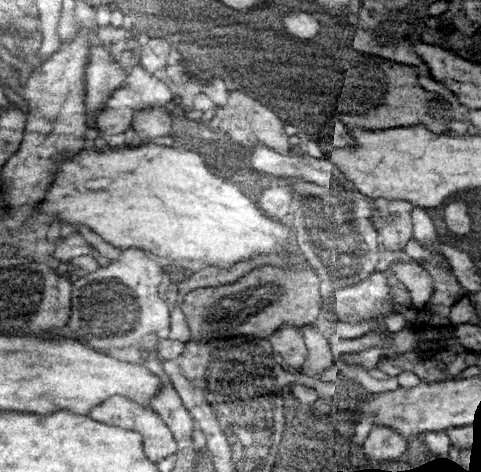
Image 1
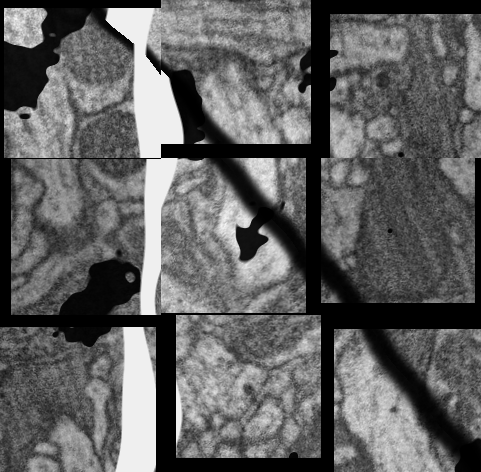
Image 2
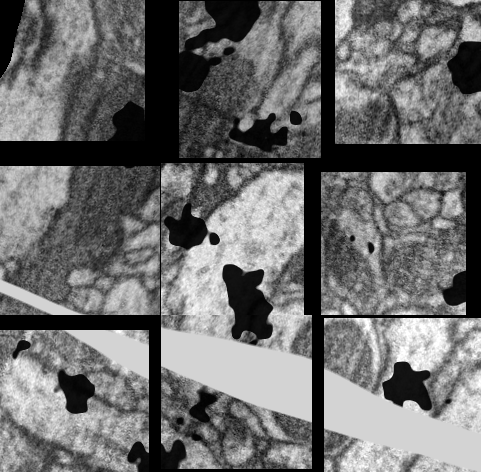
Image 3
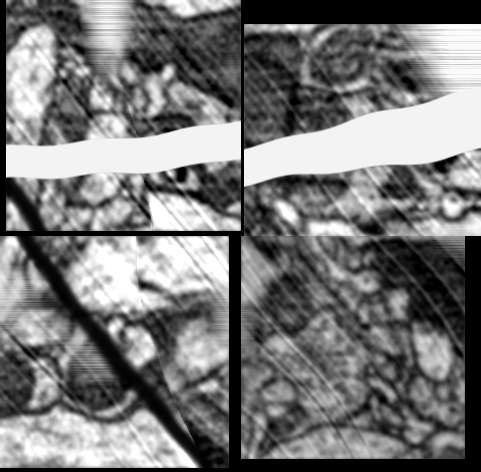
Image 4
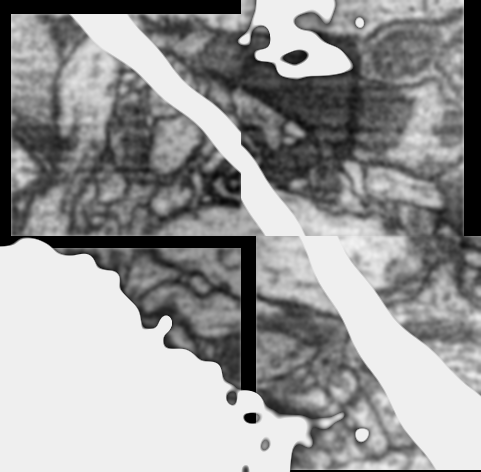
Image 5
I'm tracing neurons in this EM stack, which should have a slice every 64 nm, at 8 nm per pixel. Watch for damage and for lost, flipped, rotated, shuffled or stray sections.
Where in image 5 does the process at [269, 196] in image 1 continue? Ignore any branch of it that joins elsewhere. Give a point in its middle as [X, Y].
[299, 185]

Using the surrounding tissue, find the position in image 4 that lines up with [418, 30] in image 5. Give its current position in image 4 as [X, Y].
[356, 36]

